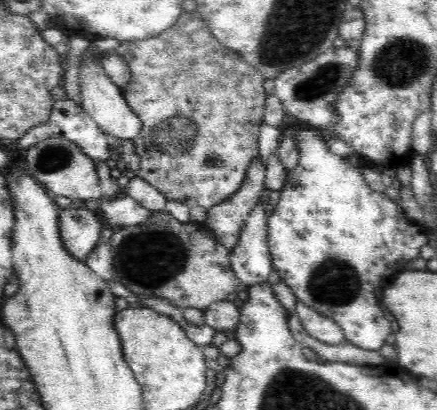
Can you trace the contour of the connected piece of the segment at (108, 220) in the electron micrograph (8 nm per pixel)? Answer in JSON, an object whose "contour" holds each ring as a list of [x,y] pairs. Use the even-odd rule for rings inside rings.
{"contour":[[[124,193],[113,199],[101,198],[98,203],[99,217],[104,224],[110,224],[115,229],[141,224],[156,212],[143,208],[134,198]]]}

